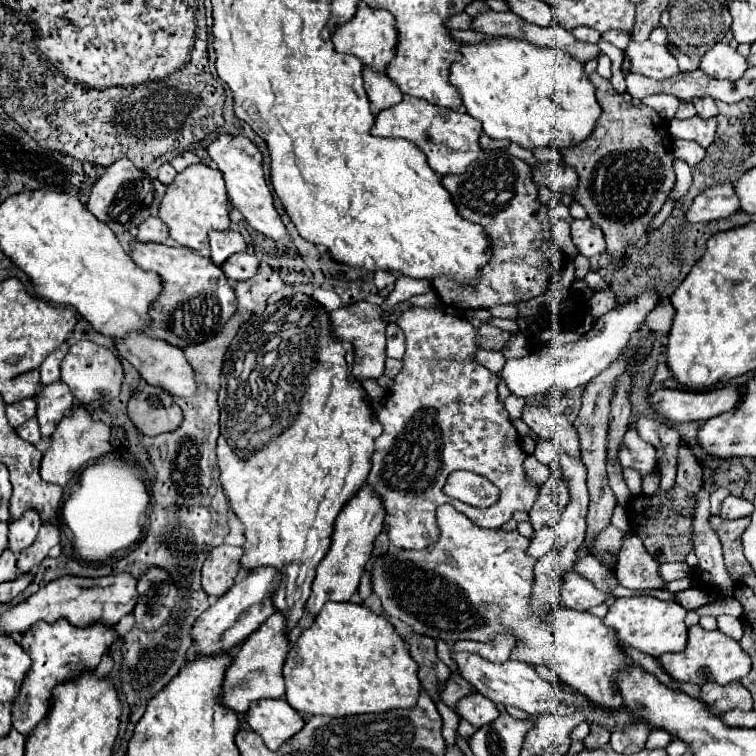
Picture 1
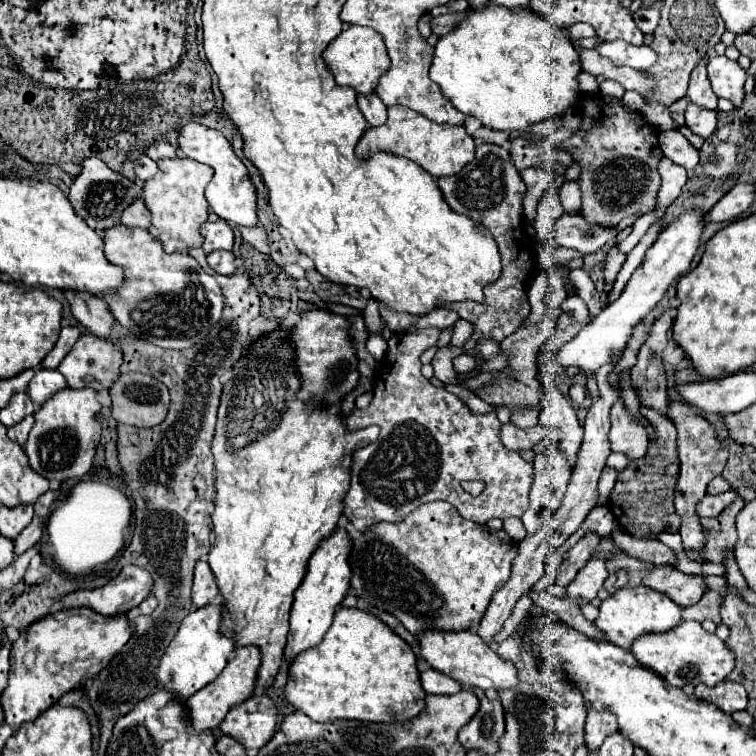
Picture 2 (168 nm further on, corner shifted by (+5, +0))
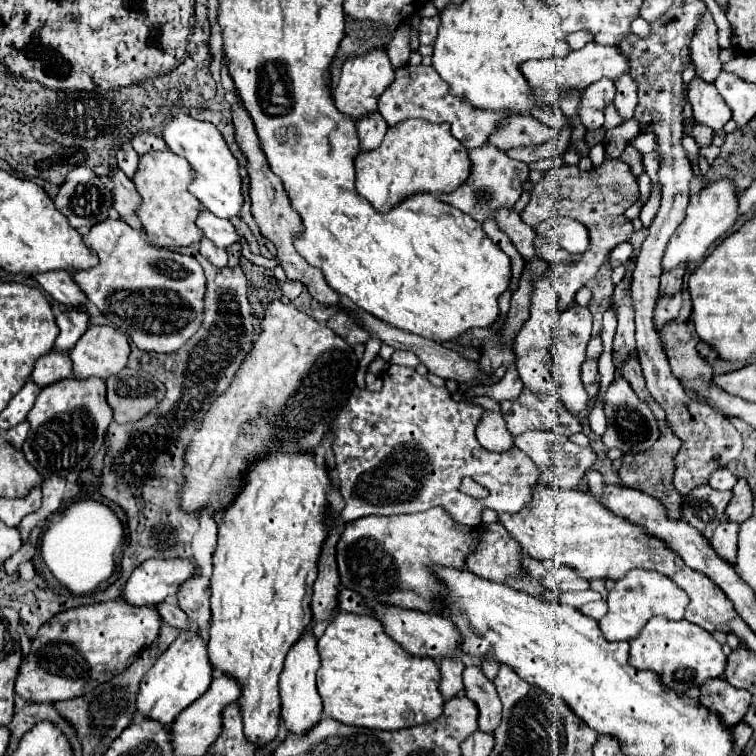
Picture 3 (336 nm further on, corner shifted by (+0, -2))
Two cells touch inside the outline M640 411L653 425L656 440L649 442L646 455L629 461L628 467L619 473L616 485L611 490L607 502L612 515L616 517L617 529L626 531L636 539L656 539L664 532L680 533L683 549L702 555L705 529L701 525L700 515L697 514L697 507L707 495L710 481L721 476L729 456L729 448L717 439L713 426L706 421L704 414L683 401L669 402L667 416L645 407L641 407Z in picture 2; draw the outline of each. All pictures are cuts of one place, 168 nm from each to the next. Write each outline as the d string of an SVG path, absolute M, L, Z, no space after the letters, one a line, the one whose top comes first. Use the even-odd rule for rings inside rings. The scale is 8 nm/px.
M683 401L669 402L667 416L676 425L677 450L680 458L680 473L677 479L674 497L674 508L681 517L679 533L686 551L693 551L702 555L705 544L705 529L701 525L701 517L697 514L697 507L701 499L707 495L707 488L714 477L721 476L726 465L729 448L717 439L715 430L706 421L699 410L685 404Z
M641 407L640 411L653 425L656 440L649 442L646 455L629 461L628 467L619 473L607 502L612 515L616 517L617 529L626 531L636 539L656 539L664 532L679 533L681 524L681 517L674 508L676 484L680 473L678 430L668 416L645 407Z

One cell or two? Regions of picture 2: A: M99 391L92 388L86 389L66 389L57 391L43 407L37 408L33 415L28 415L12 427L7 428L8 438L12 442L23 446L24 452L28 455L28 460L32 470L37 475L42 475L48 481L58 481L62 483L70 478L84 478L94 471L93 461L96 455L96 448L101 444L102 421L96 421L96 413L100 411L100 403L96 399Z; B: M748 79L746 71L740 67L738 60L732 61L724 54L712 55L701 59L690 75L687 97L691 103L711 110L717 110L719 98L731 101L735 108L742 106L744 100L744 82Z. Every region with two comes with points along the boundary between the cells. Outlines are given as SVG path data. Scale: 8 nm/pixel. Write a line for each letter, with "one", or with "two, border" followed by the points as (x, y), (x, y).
A: two, border (33, 415), (34, 421), (23, 445)
B: two, border (709, 56), (705, 65), (705, 71), (711, 90), (718, 98)

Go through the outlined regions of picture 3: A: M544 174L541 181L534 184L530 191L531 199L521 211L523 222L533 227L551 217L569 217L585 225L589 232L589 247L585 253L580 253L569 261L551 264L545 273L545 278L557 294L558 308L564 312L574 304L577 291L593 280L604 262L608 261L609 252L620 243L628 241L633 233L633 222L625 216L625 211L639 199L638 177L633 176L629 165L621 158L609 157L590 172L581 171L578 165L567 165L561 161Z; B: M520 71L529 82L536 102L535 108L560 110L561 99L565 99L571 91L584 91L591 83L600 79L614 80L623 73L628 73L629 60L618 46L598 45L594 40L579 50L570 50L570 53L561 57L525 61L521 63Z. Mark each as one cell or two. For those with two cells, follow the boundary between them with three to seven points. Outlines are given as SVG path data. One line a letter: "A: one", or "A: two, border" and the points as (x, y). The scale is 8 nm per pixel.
A: one
B: one

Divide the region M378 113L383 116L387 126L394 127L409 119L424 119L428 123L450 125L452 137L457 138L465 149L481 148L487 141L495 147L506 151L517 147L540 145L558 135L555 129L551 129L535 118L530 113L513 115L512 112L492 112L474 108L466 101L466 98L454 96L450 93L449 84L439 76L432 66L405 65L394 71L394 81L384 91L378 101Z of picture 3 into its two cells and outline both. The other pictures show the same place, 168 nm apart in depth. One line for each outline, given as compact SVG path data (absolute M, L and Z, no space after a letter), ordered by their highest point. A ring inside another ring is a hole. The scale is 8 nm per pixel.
M405 65L394 71L394 81L384 91L378 101L378 113L383 116L387 126L394 127L409 119L424 119L428 123L450 125L452 137L457 138L465 149L481 148L487 143L489 137L497 132L498 126L512 117L512 112L492 112L490 109L483 110L474 108L466 101L466 98L454 96L450 93L449 84L439 76L432 66Z
M530 113L513 115L498 126L497 132L489 137L491 145L506 151L517 147L540 145L556 137L558 132L551 129Z

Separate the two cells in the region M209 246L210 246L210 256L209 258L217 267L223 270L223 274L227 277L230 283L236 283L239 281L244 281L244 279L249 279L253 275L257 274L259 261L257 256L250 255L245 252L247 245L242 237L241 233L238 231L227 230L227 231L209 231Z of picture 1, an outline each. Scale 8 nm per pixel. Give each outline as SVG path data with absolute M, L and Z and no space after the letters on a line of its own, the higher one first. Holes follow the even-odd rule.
M209 231L209 246L210 256L209 258L217 267L221 268L225 259L228 259L230 255L245 252L247 245L238 231Z
M242 252L230 255L228 259L225 259L220 269L223 270L223 274L230 283L236 283L253 277L253 275L257 274L258 267L257 256Z

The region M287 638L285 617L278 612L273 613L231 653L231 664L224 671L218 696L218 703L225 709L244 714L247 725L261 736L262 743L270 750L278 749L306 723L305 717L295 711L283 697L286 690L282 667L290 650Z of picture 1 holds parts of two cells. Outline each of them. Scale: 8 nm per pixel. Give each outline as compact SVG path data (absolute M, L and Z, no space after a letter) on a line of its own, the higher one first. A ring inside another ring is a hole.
M278 612L273 613L231 653L231 664L225 669L221 680L218 703L234 713L244 714L254 701L282 698L286 692L282 667L290 650L287 638L285 617Z
M284 697L254 701L244 713L244 719L270 750L278 749L306 723L305 717L295 711Z

